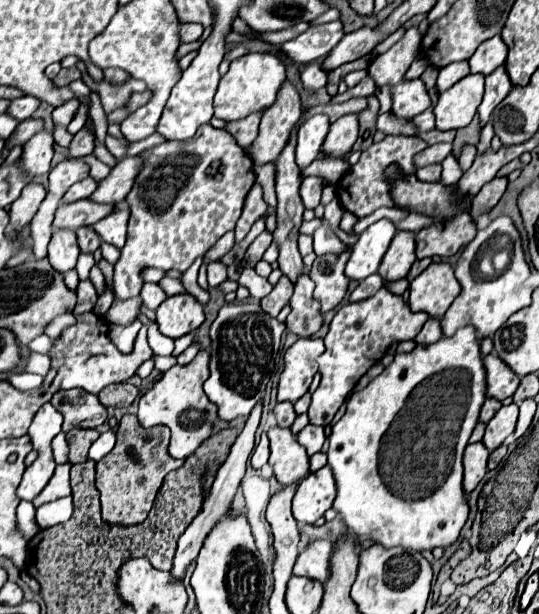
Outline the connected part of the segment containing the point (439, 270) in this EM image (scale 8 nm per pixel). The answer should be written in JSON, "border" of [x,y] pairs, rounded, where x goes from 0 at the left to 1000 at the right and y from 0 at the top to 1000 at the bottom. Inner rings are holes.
{"border":[[[800,427],[759,466],[759,498],[785,505],[803,518],[818,518],[833,495],[852,482],[855,463],[833,427]]]}

